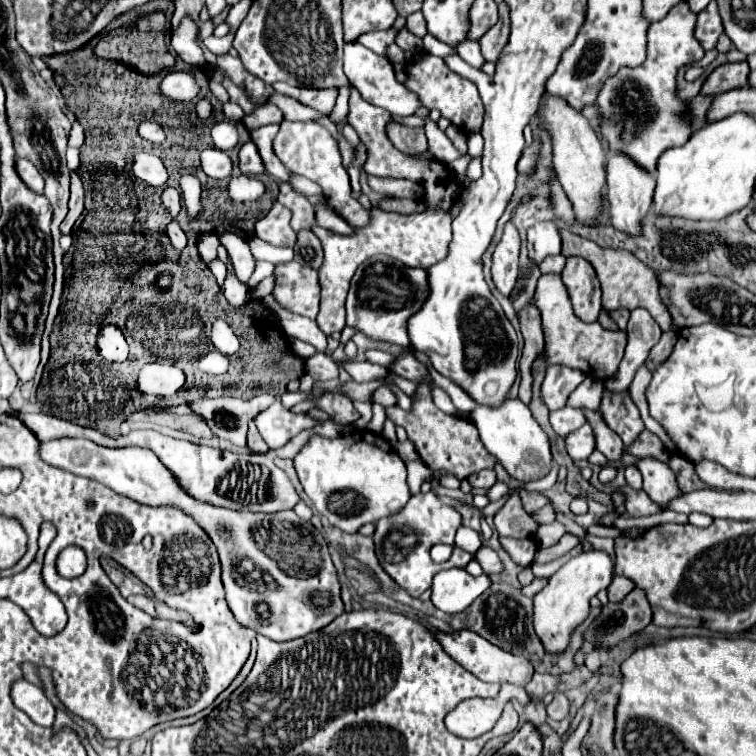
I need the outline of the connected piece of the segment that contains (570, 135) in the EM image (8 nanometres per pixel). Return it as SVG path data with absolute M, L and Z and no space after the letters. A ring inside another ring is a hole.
M543 95L537 115L535 115L537 123L541 123L541 127L545 127L551 137L553 137L553 165L557 171L557 179L563 185L569 201L573 203L573 211L575 217L579 219L579 223L593 223L593 219L599 215L599 207L601 207L601 191L605 185L605 149L601 145L599 139L595 139L597 135L593 133L589 121L579 115L577 111L573 111L573 107L569 107L563 99L555 99L551 95Z

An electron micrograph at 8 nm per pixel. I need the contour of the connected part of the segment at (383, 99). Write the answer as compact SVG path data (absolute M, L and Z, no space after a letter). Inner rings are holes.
M347 43L345 45L345 59L343 59L343 71L347 75L347 79L351 81L351 85L361 93L361 97L377 107L387 109L391 115L415 115L415 111L423 105L421 99L409 91L403 83L399 83L395 79L391 61L387 57L375 55L373 51L369 51L367 47L363 47L361 43Z

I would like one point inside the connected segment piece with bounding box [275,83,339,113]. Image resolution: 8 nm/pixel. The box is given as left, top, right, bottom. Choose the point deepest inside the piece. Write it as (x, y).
(323, 99)

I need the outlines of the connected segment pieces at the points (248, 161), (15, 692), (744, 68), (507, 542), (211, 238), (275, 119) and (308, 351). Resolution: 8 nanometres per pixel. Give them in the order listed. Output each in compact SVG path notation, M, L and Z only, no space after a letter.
M247 141L247 143L241 145L241 149L239 149L239 169L245 175L261 175L261 173L265 173L263 161L261 161L253 141Z
M17 679L11 687L11 699L15 707L19 707L21 711L25 711L31 717L31 721L43 727L53 727L55 707L37 685Z
M747 61L741 63L725 63L719 65L703 83L701 95L721 95L723 91L735 89L735 87L745 87L749 77L749 65Z
M501 537L501 545L503 549L511 555L511 559L521 565L521 567L529 567L529 563L535 557L537 551L537 543L531 539L511 539L511 537Z
M203 233L197 241L197 247L199 247L199 253L205 261L211 261L217 257L217 247L219 247L219 237L213 235L213 233Z
M261 105L253 115L247 115L243 119L245 127L247 129L257 129L261 125L269 125L269 123L281 123L283 121L283 115L281 111L275 107L275 105Z
M289 337L289 341L291 341L291 349L293 349L293 353L299 355L299 357L311 357L311 355L315 353L315 347L311 347L311 345L303 343L303 341L291 339L291 337Z

